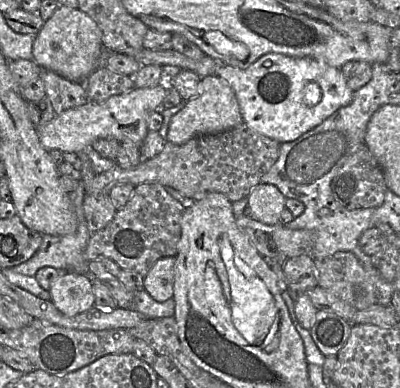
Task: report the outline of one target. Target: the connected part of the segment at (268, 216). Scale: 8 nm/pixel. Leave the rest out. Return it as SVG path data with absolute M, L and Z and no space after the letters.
M259 183L247 198L252 217L267 225L281 223L281 213L286 207L286 197L276 186Z

